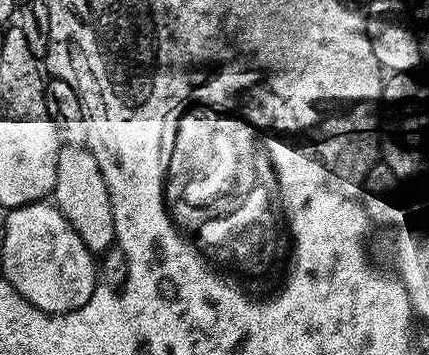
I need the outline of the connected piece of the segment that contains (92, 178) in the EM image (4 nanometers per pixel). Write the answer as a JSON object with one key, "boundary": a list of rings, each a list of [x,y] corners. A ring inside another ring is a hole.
{"boundary":[[[61,146],[58,153],[58,177],[54,192],[54,205],[66,217],[66,221],[78,233],[82,245],[93,253],[104,251],[116,243],[116,226],[114,225],[114,209],[110,201],[110,193],[106,181],[102,177],[102,169],[87,146]]]}

